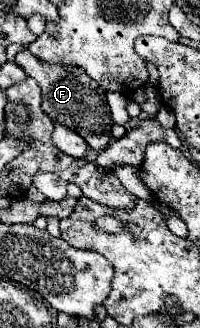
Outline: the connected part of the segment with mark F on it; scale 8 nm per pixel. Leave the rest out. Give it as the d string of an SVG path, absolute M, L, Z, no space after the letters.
M28 50L20 52L16 56L16 64L26 70L42 88L42 110L54 120L60 122L74 132L78 132L90 148L106 148L110 142L110 128L112 128L112 118L110 118L110 108L106 104L106 92L100 88L96 80L86 76L82 68L66 66L66 64L42 64L36 56L32 56Z

